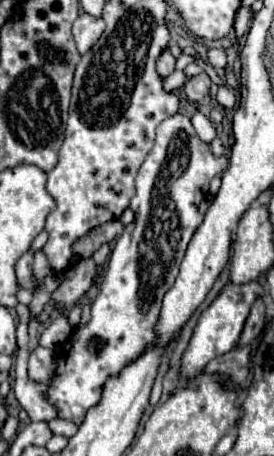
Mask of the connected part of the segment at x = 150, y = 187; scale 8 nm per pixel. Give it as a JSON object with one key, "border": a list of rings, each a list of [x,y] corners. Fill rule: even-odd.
{"border":[[[169,117],[157,127],[155,145],[149,151],[149,155],[145,157],[145,161],[139,169],[139,175],[136,177],[136,193],[130,202],[131,209],[135,209],[135,221],[133,221],[133,225],[125,227],[131,233],[123,231],[121,237],[117,237],[117,241],[115,241],[107,271],[101,275],[101,291],[95,297],[95,301],[91,303],[91,321],[83,327],[77,327],[73,331],[73,335],[63,343],[65,361],[63,361],[63,365],[59,365],[59,371],[55,373],[51,389],[49,389],[49,401],[59,411],[59,417],[71,419],[73,423],[81,425],[87,409],[99,403],[103,383],[107,381],[107,377],[117,375],[127,363],[135,361],[145,351],[145,347],[155,339],[153,327],[159,319],[163,295],[173,287],[175,277],[179,273],[181,259],[187,249],[187,243],[203,221],[203,215],[199,215],[197,207],[209,191],[209,181],[215,175],[223,173],[227,169],[227,165],[229,165],[229,161],[225,155],[215,157],[211,153],[211,145],[197,137],[189,117]],[[163,185],[169,193],[169,199],[175,205],[167,205],[167,203],[163,205]]]}

